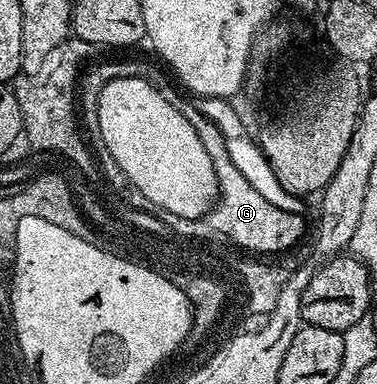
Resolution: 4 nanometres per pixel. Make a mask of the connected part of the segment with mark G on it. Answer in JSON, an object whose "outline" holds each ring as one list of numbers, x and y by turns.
{"outline":[[110,59,107,63,96,64,87,75,85,72,80,79,81,126,87,132,89,132,88,130,90,133,97,132,98,95,104,89,104,85,108,85,108,81,124,77,138,77,148,81,148,85,152,85,152,89,156,89,156,93,160,93,160,97,166,95,168,105,172,105,172,109,177,109,187,119,188,125,192,125,192,129,196,129,196,137,200,137,200,142,204,144,204,149,212,160,212,169,216,173,216,181,218,182,218,197,208,215,210,227,216,232,222,233,229,240,245,243,246,250,262,257,272,257,268,255,274,255,277,251,286,251,289,247,296,246,306,231,305,218,296,212,289,212,280,209,277,205,272,205,272,202,268,201,263,194,252,189,251,182,240,173,239,169,236,169,231,158,228,157,226,139,220,129,196,109,193,101,189,98,186,100,187,96,173,82,170,84,166,80,167,72,161,66,158,67,153,67,150,63,141,63,138,59]]}

